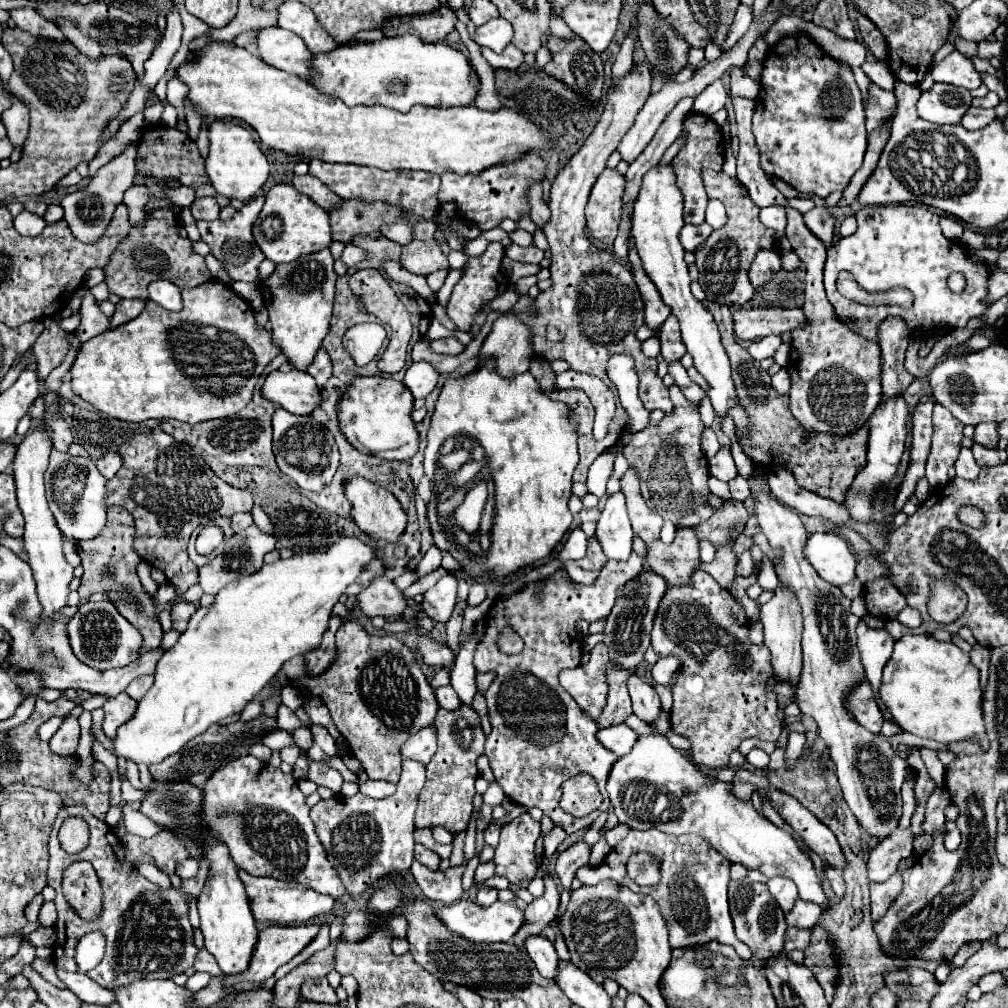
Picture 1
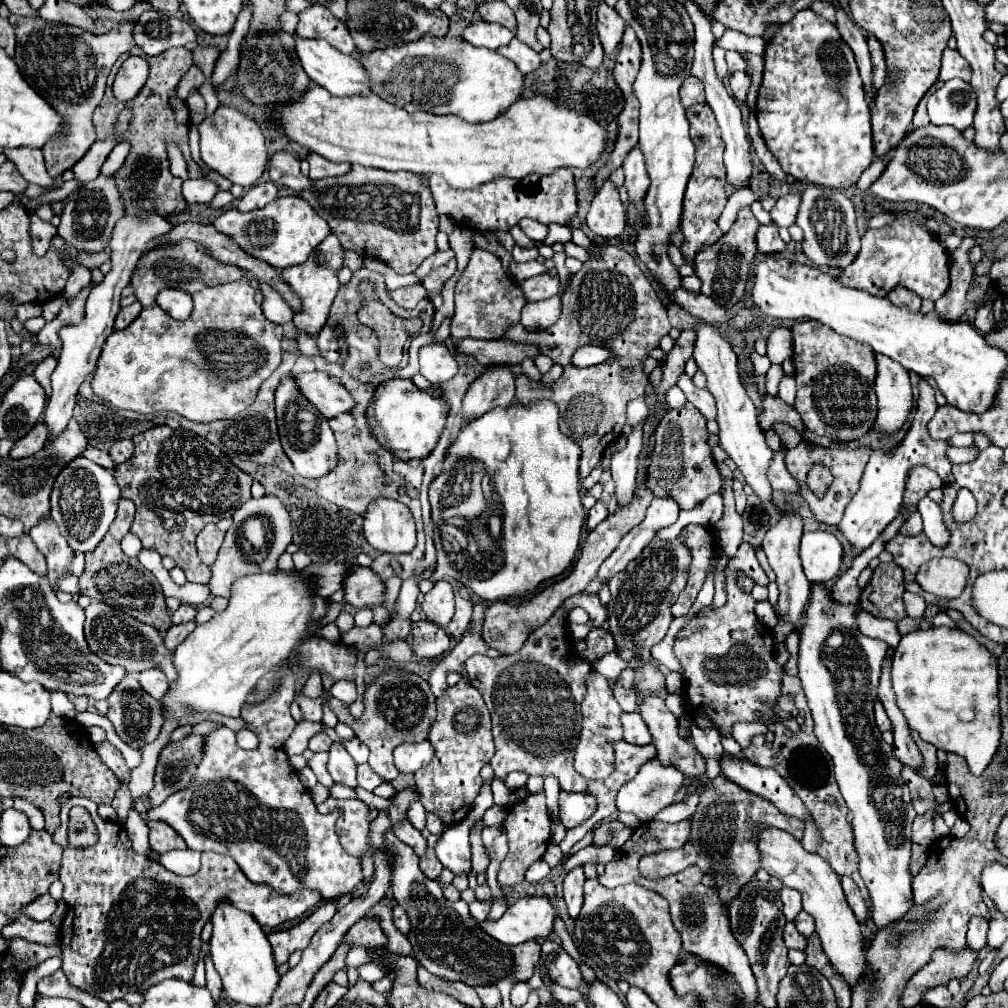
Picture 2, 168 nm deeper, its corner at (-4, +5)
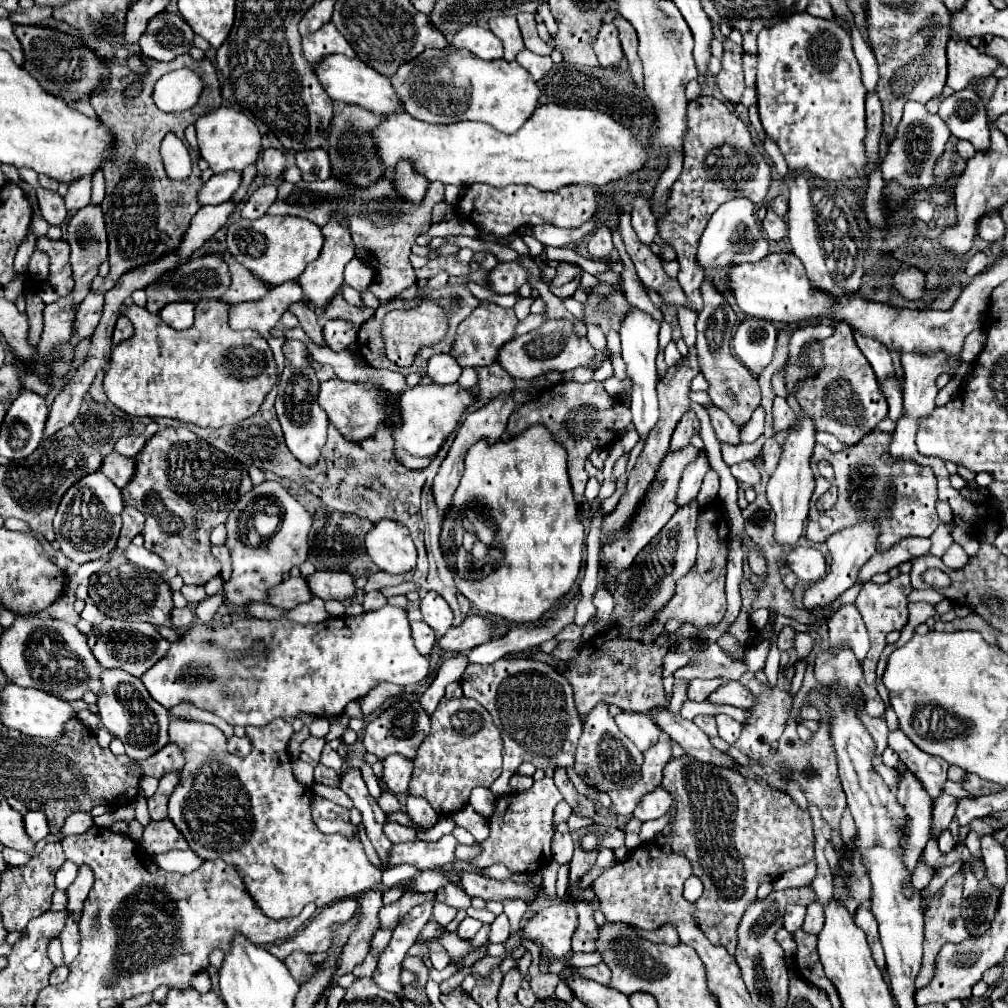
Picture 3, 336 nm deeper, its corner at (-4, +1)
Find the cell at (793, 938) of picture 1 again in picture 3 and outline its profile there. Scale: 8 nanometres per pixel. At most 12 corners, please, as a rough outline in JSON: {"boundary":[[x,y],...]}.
{"boundary":[[785,929],[775,933],[787,957],[795,955],[797,943]]}

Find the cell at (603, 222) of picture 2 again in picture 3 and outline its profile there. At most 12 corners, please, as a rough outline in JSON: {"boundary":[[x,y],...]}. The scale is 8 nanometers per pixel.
{"boundary":[[599,227],[589,239],[589,255],[607,259],[613,249],[611,231]]}

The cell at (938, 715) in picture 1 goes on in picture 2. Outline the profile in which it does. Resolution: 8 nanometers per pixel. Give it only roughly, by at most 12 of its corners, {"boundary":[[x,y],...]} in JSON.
{"boundary":[[931,627],[893,655],[913,731],[981,775],[999,745],[997,659]]}

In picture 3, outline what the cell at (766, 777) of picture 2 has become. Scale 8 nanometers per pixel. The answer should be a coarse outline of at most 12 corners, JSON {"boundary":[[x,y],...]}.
{"boundary":[[655,711],[653,721],[689,757],[723,767],[739,765],[709,743],[693,721]]}

